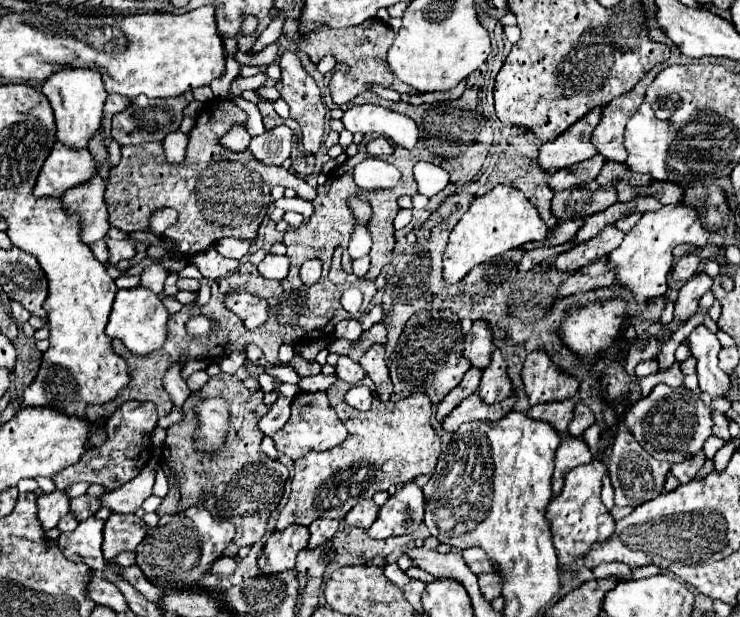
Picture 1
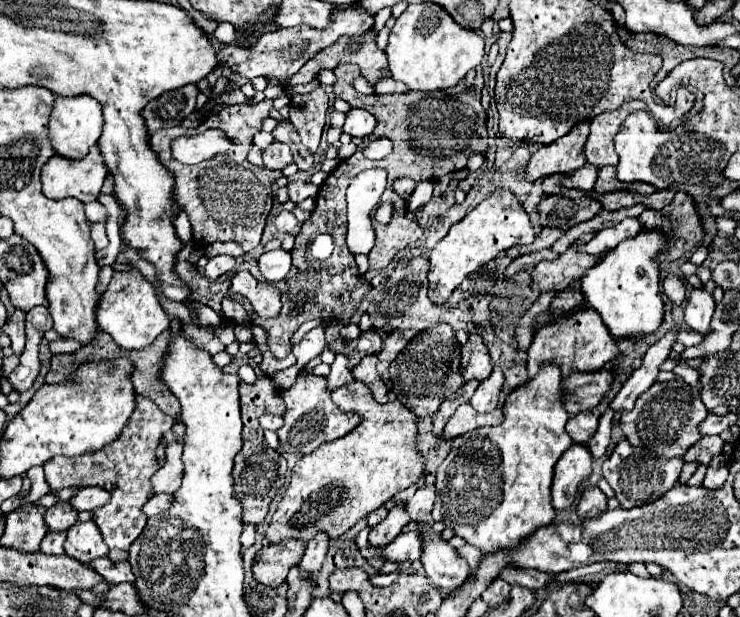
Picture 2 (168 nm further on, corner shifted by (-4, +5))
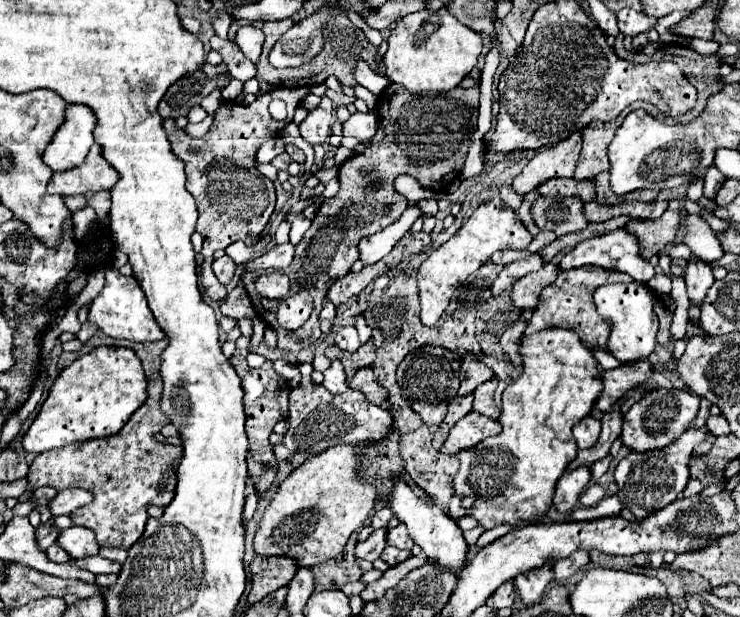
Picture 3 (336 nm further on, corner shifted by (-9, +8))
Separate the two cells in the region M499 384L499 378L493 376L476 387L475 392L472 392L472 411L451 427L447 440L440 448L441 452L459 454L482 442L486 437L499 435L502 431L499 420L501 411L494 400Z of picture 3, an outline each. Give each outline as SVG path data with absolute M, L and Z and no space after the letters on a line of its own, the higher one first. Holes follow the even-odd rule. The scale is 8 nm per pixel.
M493 376L492 379L478 385L475 392L472 392L472 410L478 411L481 415L492 419L499 419L501 411L497 405L495 405L494 394L498 389L500 382L499 378Z
M472 410L451 427L440 451L459 454L482 442L486 437L499 435L500 431L502 431L502 425L499 419L488 418Z

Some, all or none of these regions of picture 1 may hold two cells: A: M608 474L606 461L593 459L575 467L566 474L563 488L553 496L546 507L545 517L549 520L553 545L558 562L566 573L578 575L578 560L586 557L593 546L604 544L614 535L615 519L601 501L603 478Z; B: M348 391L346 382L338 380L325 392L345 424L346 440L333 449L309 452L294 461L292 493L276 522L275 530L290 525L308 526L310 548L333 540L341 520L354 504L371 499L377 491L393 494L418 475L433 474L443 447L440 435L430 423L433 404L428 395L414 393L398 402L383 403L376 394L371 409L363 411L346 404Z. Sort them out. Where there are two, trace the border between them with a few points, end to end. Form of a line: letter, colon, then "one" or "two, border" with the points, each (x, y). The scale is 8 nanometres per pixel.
A: one
B: two, border (340, 520), (338, 518), (319, 516), (308, 526)

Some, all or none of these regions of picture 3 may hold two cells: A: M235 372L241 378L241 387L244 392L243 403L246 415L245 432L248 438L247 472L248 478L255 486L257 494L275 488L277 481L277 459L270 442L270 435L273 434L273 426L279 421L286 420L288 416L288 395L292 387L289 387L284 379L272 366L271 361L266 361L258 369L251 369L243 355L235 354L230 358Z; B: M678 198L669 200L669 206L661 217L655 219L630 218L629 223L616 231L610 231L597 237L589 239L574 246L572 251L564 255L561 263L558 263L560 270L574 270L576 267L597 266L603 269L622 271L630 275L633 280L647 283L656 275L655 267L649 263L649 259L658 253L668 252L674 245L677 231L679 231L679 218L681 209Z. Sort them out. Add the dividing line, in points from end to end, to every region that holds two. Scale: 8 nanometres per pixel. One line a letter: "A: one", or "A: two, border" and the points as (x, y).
A: one
B: two, border (624, 228), (635, 236), (638, 242), (639, 253), (647, 260)

